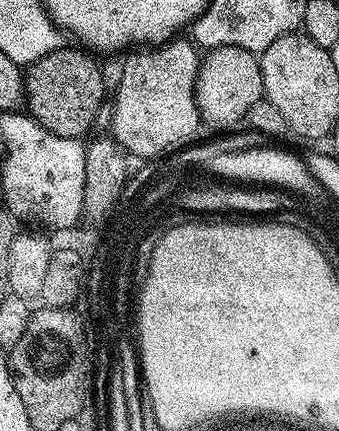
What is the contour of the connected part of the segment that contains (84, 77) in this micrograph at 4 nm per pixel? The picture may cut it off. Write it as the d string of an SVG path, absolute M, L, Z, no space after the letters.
M61 48L42 56L23 71L24 102L27 113L54 136L83 139L94 116L105 105L104 74L100 66L83 49Z

